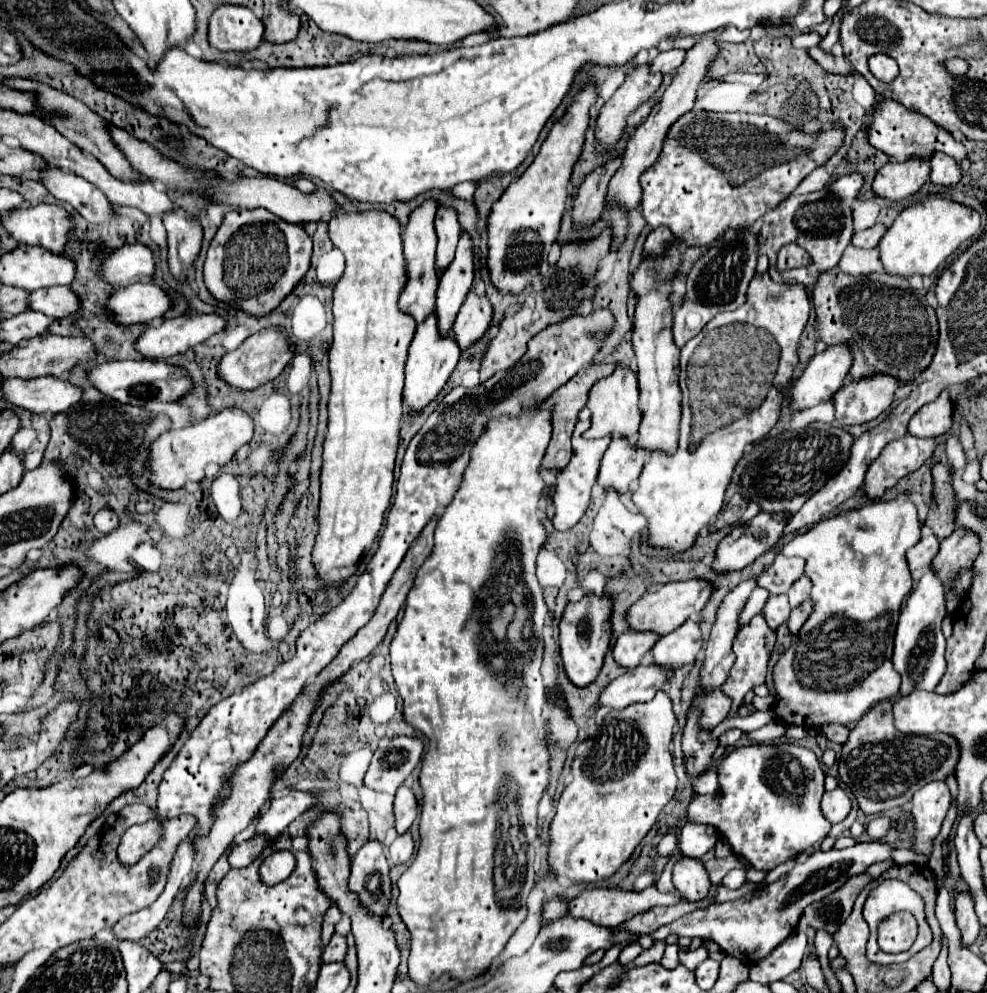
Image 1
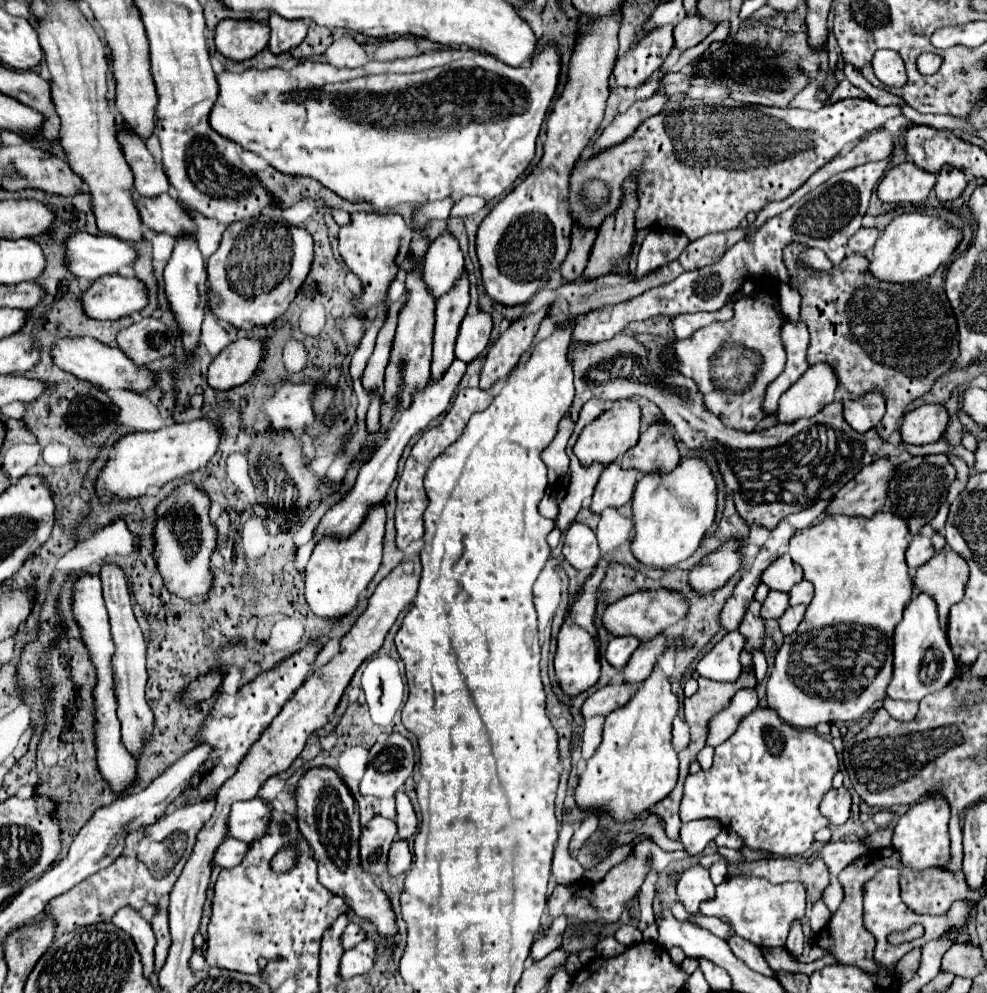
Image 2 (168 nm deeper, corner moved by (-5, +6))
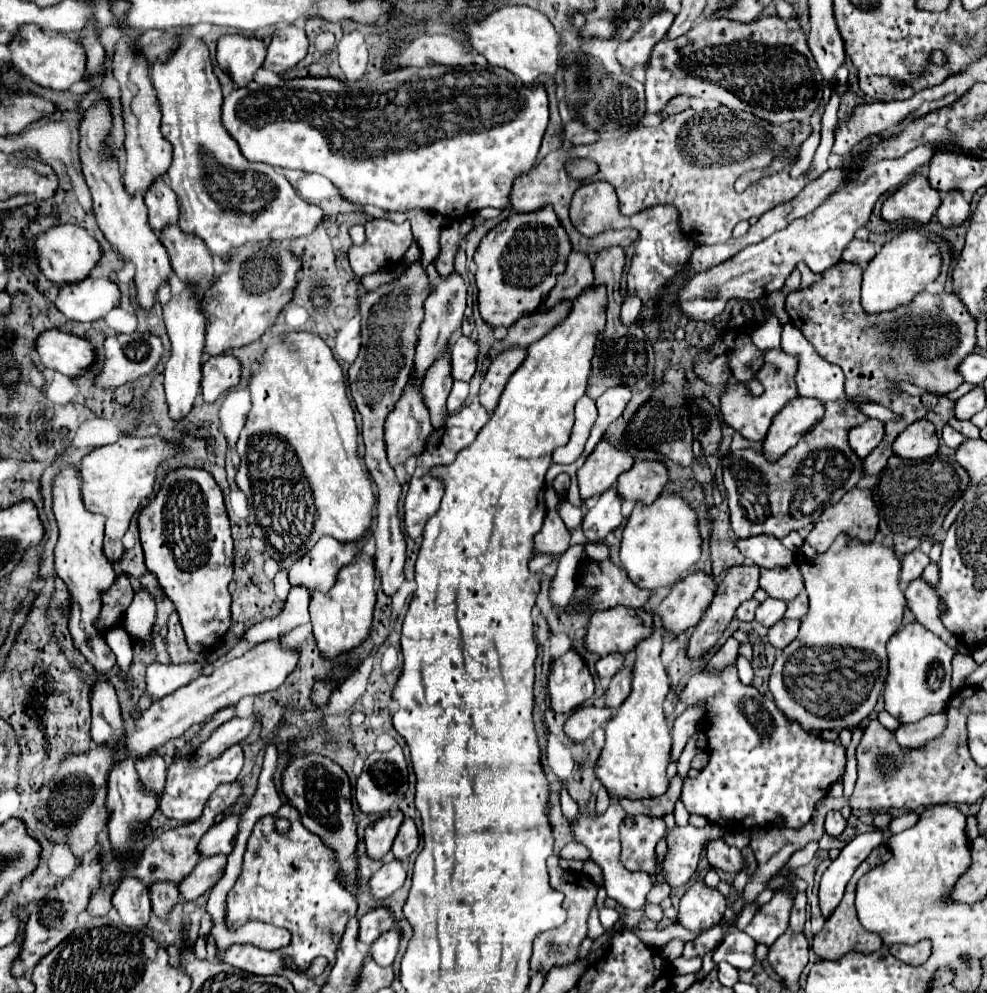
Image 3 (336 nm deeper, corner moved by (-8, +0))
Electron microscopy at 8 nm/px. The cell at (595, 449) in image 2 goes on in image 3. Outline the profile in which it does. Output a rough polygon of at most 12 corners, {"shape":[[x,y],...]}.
{"shape":[[598,442],[578,470],[580,498],[592,500],[634,464],[630,452]]}

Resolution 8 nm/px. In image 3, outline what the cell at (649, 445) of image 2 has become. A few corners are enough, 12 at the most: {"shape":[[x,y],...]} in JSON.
{"shape":[[662,462],[620,474],[622,500],[652,504],[668,482]]}

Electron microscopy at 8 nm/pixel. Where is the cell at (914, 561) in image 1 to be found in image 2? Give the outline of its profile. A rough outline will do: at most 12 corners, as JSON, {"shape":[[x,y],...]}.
{"shape":[[929,522],[912,536],[905,560],[911,570],[935,554]]}

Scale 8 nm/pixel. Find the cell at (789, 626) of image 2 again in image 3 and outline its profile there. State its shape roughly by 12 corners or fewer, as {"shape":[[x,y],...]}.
{"shape":[[780,620],[768,628],[768,642],[786,648],[798,636],[798,620]]}

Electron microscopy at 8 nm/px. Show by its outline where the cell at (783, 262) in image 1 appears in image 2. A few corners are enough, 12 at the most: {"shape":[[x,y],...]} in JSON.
{"shape":[[849,254],[783,262],[809,364],[853,394],[879,388],[887,440],[957,358],[943,290],[893,284]]}

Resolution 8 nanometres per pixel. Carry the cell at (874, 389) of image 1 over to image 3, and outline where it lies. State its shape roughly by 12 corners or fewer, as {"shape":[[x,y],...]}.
{"shape":[[868,420],[850,430],[850,448],[866,458],[884,438],[884,424]]}

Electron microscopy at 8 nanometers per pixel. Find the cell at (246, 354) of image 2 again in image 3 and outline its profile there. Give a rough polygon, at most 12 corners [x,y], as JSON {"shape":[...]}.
{"shape":[[230,354],[202,364],[202,398],[214,402],[240,380]]}

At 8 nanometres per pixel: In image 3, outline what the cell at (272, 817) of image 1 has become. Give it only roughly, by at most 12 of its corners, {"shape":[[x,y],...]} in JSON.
{"shape":[[226,816],[200,840],[198,854],[228,856],[238,816]]}

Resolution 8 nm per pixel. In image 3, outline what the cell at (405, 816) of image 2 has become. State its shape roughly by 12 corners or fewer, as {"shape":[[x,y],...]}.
{"shape":[[406,818],[392,844],[396,860],[406,860],[420,842],[416,824]]}

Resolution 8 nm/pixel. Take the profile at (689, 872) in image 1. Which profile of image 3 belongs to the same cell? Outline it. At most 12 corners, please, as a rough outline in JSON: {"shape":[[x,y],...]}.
{"shape":[[696,882],[680,900],[678,924],[698,936],[724,916],[726,898]]}

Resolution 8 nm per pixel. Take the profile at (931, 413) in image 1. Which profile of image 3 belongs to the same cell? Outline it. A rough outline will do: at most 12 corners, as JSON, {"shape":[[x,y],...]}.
{"shape":[[918,420],[898,434],[896,456],[920,460],[936,454],[934,424]]}

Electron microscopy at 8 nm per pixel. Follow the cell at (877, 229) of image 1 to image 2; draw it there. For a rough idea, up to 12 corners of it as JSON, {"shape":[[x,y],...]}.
{"shape":[[861,228],[849,238],[851,252],[869,254],[877,228]]}

